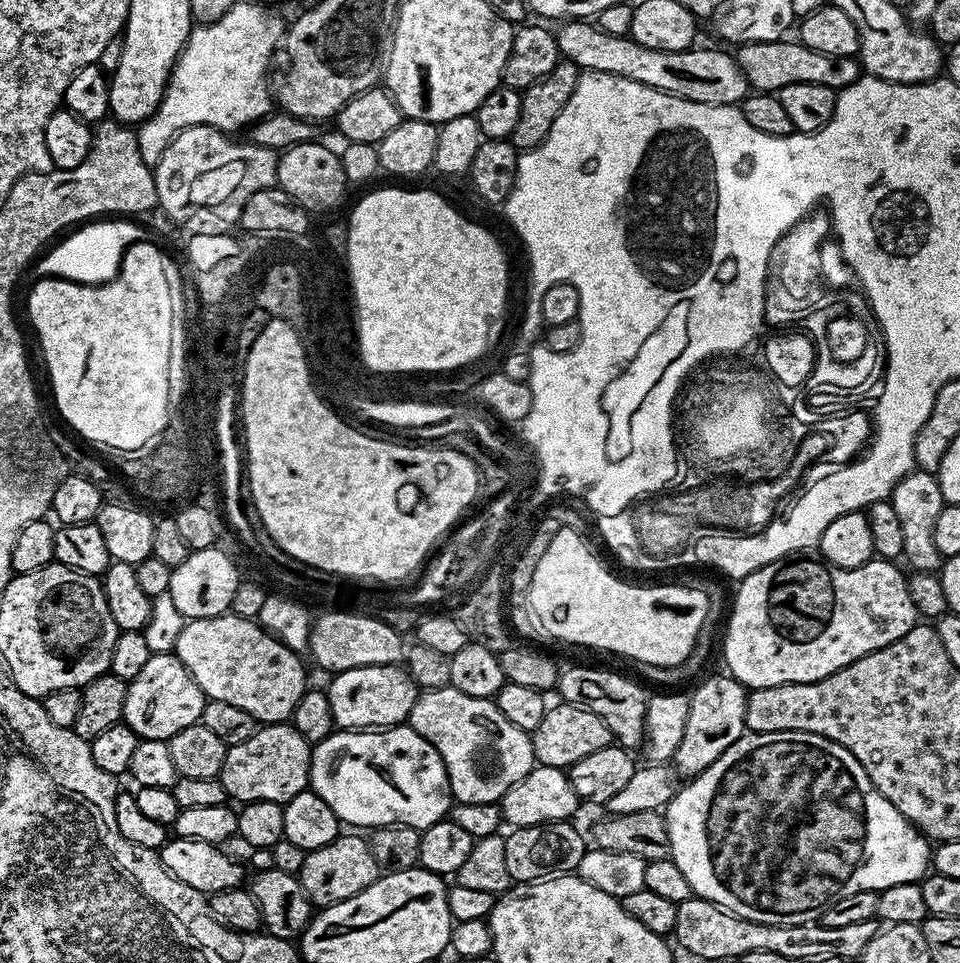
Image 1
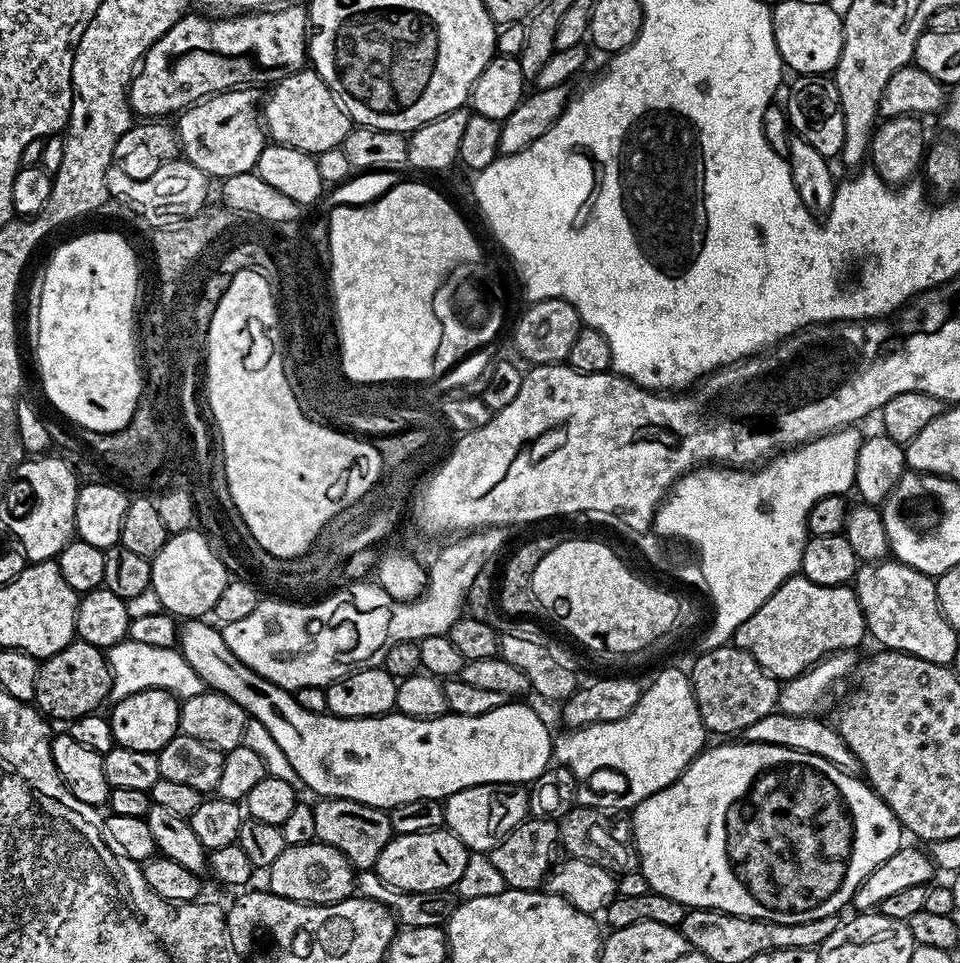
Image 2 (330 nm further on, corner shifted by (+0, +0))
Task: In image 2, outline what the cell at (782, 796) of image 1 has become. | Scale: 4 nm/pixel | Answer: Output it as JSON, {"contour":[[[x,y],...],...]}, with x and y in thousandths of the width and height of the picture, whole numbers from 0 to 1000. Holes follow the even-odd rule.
{"contour":[[[750,772],[754,773],[734,776],[701,814],[664,835],[657,844],[658,868],[663,871],[663,886],[667,888],[665,903],[673,912],[676,923],[694,933],[702,933],[702,937],[711,939],[717,945],[742,943],[745,947],[755,947],[761,951],[776,951],[782,955],[801,955],[811,960],[848,957],[852,953],[878,948],[878,943],[882,944],[886,940],[894,920],[898,920],[903,910],[940,879],[938,852],[925,840],[925,834],[913,826],[895,805],[878,802],[873,795],[860,791],[860,787],[852,787],[852,783],[840,783],[819,775],[801,773]]]}

